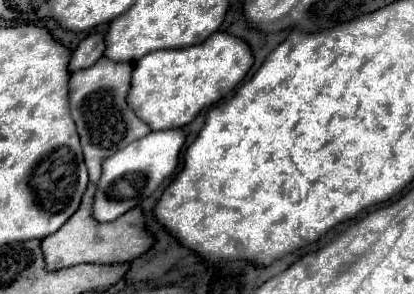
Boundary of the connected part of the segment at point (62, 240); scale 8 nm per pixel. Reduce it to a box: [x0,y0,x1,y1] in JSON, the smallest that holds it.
[41,183,155,271]

